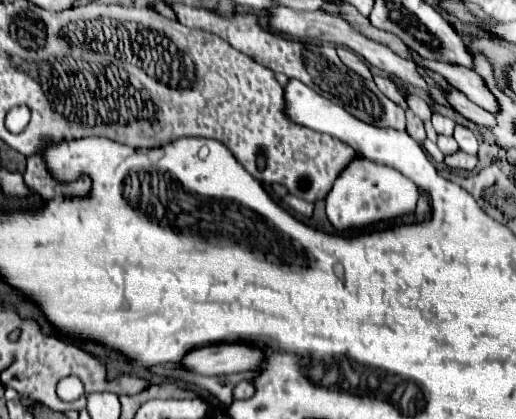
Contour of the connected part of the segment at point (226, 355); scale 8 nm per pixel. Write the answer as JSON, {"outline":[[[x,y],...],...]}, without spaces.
{"outline":[[[220,343],[190,351],[182,359],[184,367],[200,375],[228,375],[256,371],[264,363],[264,351],[248,343]]]}

